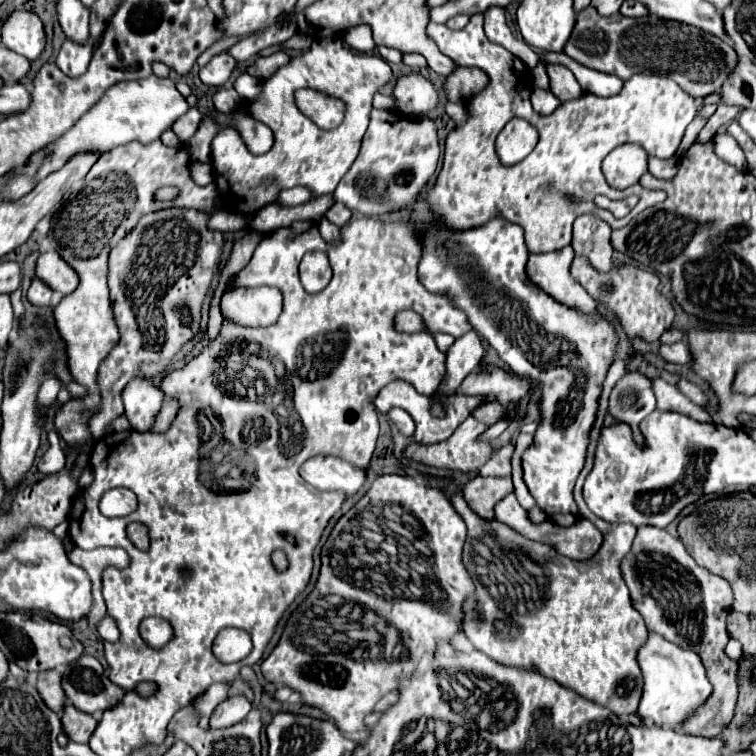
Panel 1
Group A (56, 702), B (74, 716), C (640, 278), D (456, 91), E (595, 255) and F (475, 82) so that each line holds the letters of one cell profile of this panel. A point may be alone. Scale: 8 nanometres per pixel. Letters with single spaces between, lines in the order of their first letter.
A
B
C
D F
E

